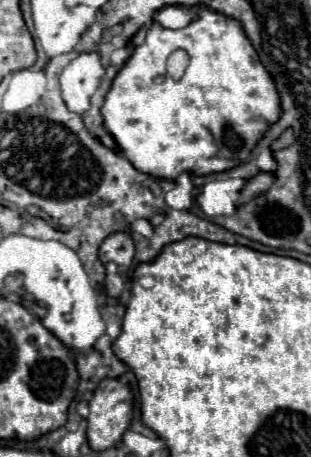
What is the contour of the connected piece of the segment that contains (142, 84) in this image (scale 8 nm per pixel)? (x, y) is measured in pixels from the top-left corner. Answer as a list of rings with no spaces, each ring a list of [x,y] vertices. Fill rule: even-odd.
[[[206,8],[200,10],[200,18],[186,28],[166,30],[156,22],[148,28],[144,44],[134,50],[112,82],[102,106],[102,116],[104,126],[118,142],[122,156],[130,158],[136,170],[164,180],[176,180],[182,172],[206,176],[246,162],[266,130],[280,120],[282,106],[276,82],[260,62],[242,24]],[[176,50],[186,50],[190,56],[190,64],[178,82],[164,78],[164,62]]]

